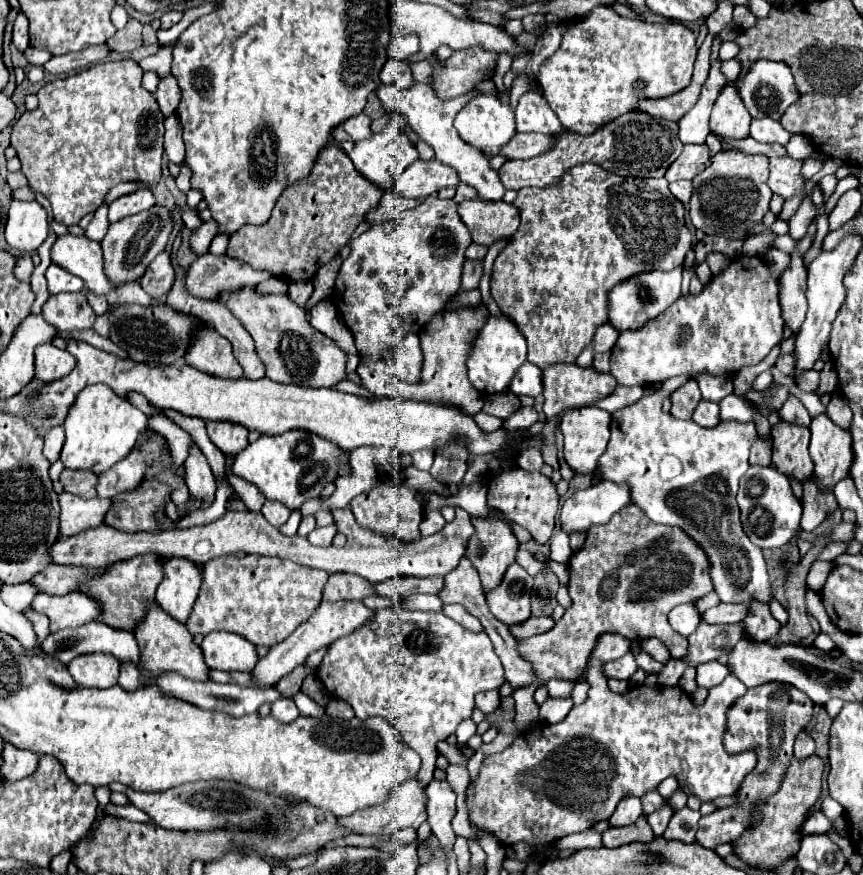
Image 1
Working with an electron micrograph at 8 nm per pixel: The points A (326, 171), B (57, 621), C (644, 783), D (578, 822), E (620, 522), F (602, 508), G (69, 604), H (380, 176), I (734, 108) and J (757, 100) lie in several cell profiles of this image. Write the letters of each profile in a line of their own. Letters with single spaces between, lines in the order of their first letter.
A
B G
C D
E
F
H
I
J

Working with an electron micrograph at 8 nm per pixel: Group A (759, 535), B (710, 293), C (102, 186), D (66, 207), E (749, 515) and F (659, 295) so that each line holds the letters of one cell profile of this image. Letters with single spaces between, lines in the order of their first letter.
A E
B
C D
F

